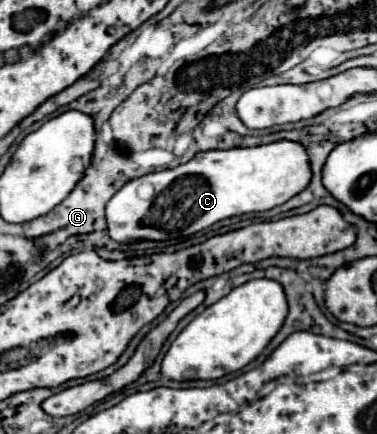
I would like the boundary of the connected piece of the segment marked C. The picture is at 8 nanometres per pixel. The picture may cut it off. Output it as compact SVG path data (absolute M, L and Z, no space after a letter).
M292 141L250 149L202 151L184 165L128 181L106 205L106 229L110 239L118 243L188 237L222 219L268 211L286 203L310 183L310 175L306 151L300 143Z

